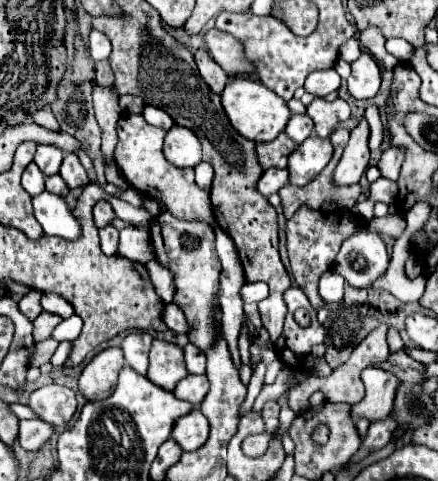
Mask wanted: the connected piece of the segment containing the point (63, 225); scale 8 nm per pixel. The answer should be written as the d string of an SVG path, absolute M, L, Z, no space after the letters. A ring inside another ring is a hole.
M42 192L32 198L32 204L34 204L34 216L40 222L44 234L58 236L70 242L78 240L80 236L78 218L74 218L66 198L54 196L50 192Z

